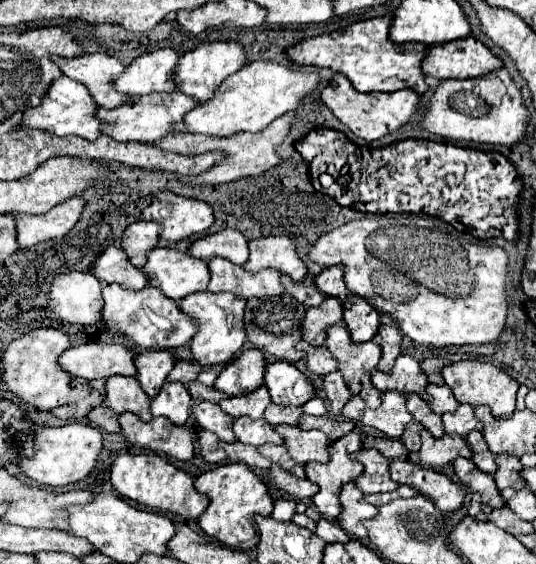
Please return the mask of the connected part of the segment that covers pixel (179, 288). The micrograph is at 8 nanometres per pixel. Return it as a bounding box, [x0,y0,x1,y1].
[142,247,210,301]

